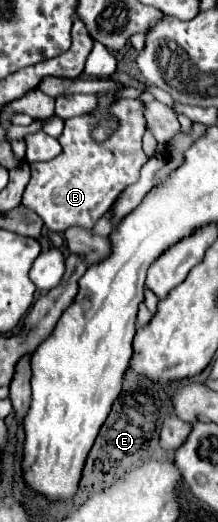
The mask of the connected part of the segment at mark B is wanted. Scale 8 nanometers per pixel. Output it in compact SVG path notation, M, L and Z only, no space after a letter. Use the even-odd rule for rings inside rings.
M127 98L115 102L111 110L119 116L119 128L109 140L99 144L91 138L91 128L95 126L93 114L69 118L59 136L63 152L53 160L31 164L31 180L23 192L23 206L37 212L51 232L63 234L69 226L93 228L115 198L139 180L139 172L147 162L141 148L141 138L145 134L145 102Z

